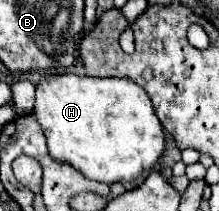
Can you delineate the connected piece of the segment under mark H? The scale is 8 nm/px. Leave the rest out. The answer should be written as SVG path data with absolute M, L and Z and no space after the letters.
M74 73L44 77L36 85L34 113L46 135L50 155L62 163L74 165L92 181L100 181L106 185L134 181L142 173L152 171L166 151L166 133L154 113L150 95L130 79L78 77Z

